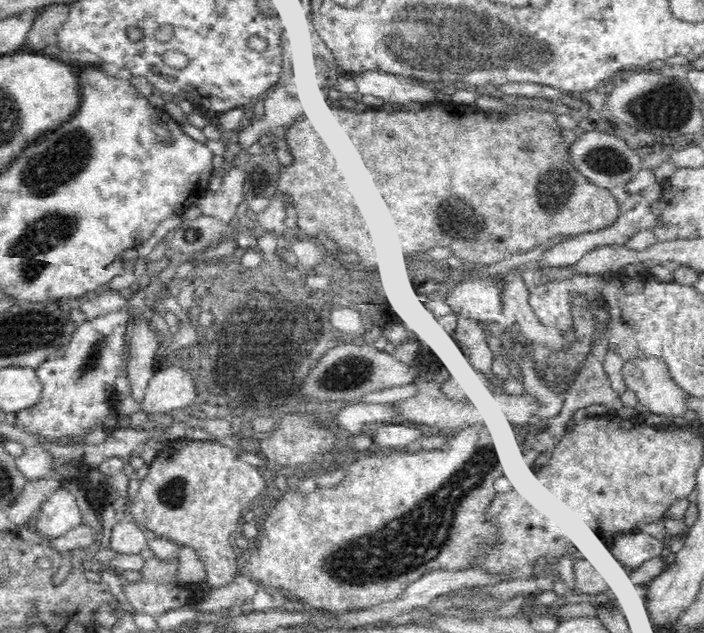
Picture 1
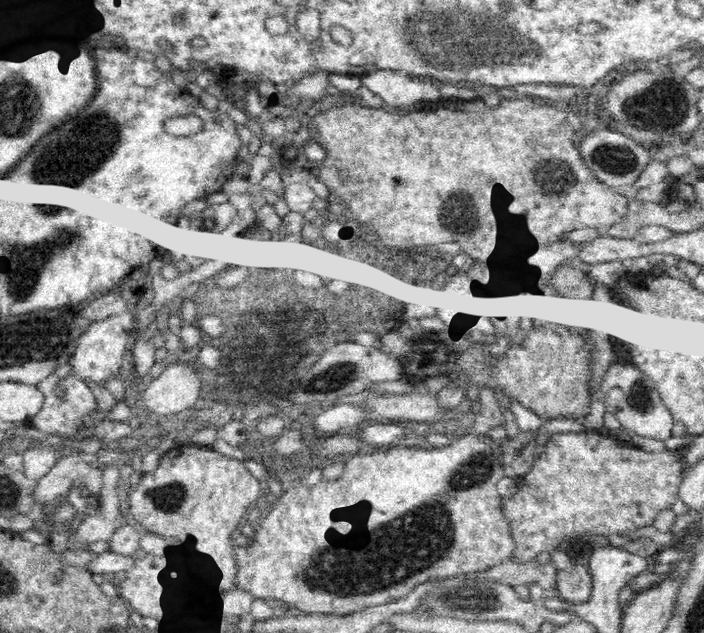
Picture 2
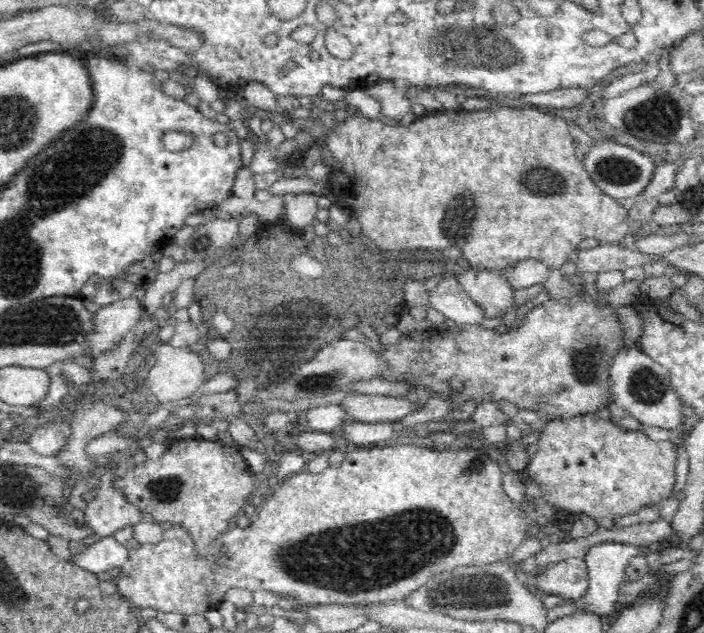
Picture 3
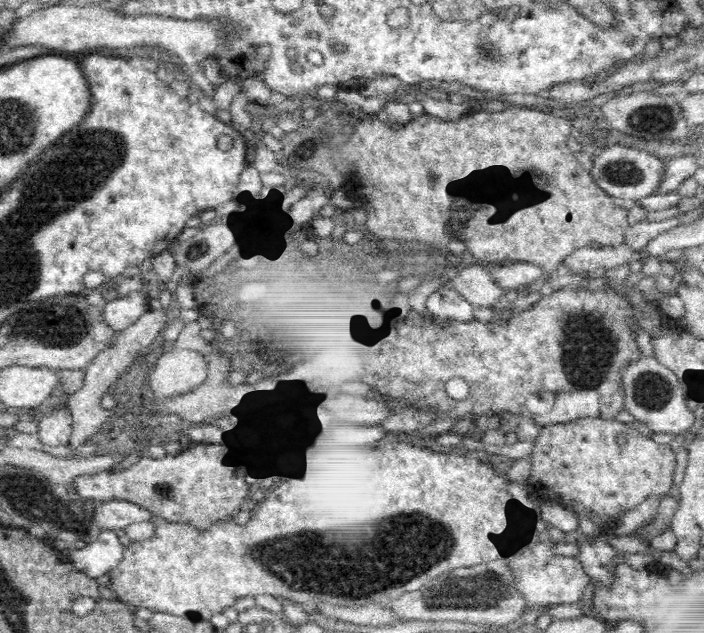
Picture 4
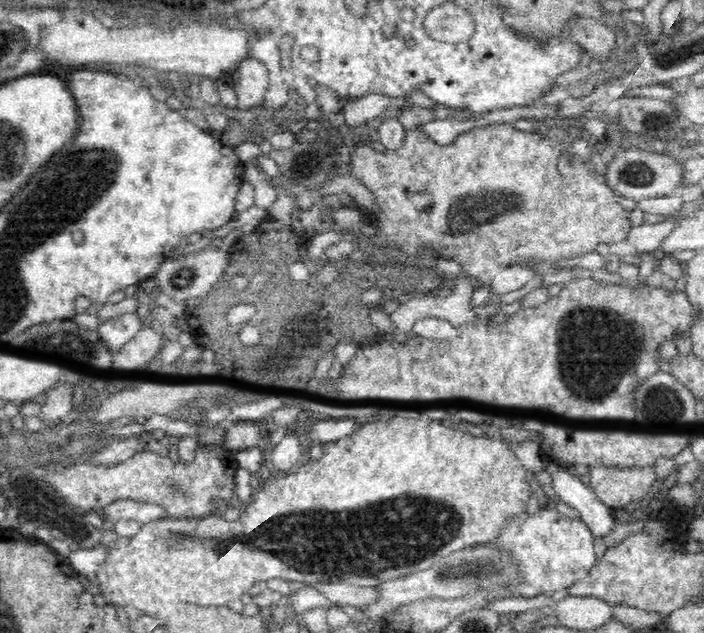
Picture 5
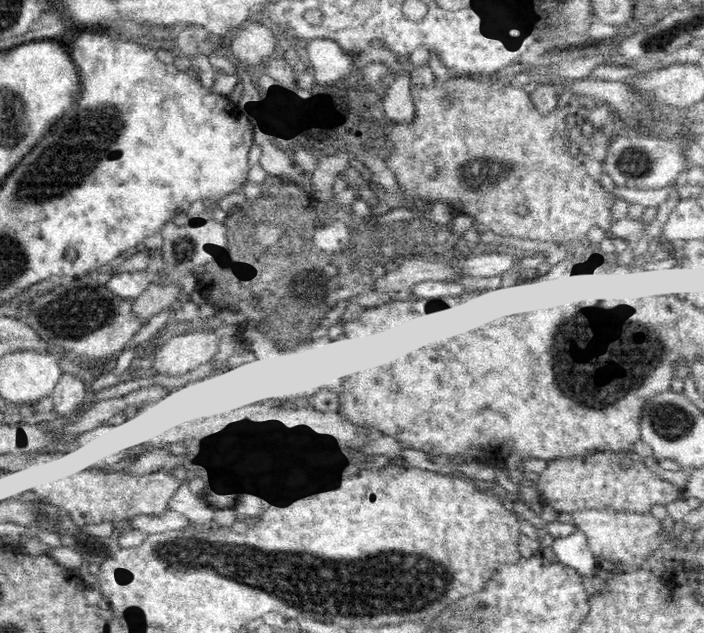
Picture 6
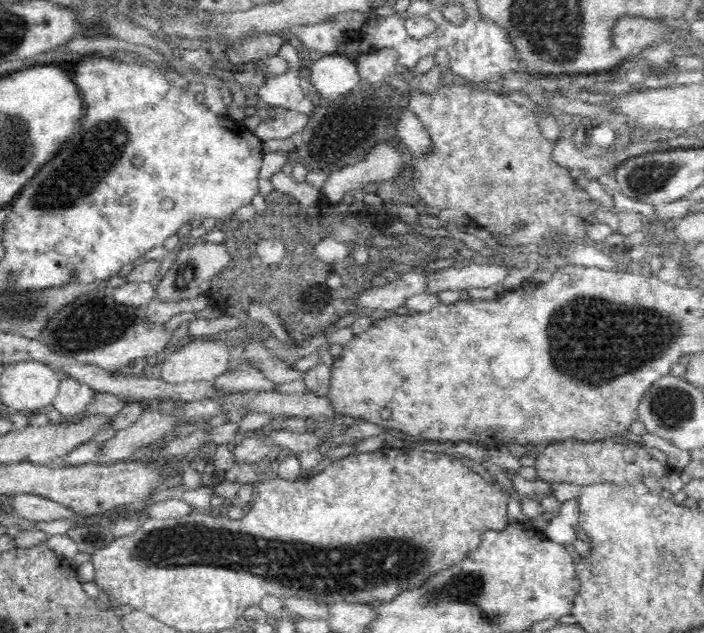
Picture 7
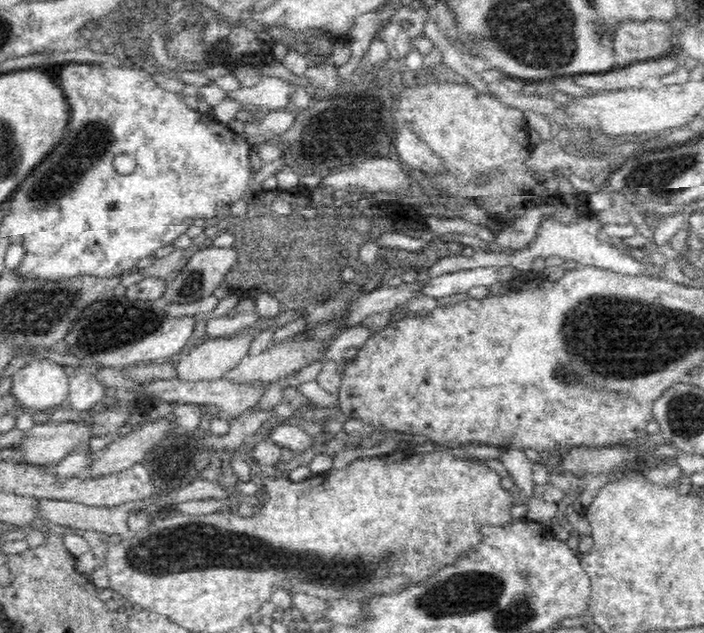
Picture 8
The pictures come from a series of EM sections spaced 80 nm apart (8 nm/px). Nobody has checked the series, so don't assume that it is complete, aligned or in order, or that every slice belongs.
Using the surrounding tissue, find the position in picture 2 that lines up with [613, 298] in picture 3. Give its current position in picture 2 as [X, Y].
[615, 285]

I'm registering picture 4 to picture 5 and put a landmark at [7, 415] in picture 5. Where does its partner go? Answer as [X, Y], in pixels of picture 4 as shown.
[12, 423]

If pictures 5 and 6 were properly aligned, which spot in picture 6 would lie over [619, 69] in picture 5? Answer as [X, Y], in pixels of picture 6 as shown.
[621, 29]

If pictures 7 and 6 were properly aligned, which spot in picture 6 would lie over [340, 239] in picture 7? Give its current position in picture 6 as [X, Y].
[336, 225]

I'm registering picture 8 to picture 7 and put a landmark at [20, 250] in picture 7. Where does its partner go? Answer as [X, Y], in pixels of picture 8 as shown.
[32, 250]

